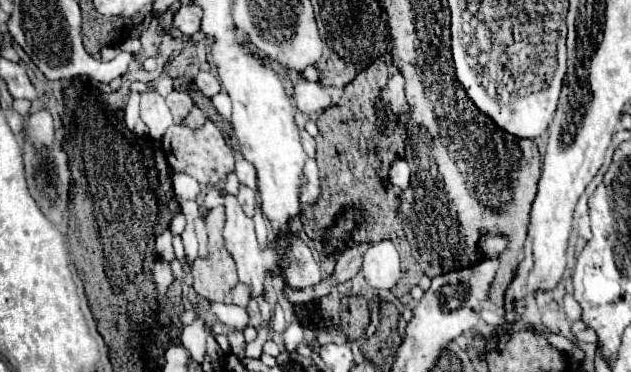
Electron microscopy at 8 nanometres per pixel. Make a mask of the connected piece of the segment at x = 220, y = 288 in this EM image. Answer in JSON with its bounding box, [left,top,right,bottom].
[193,206,239,302]

